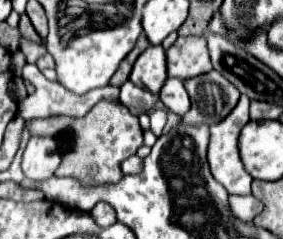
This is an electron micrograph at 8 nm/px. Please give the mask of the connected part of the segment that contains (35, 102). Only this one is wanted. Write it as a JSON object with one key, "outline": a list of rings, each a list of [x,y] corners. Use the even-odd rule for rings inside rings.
{"outline":[[[26,64],[22,68],[22,78],[26,82],[30,82],[34,86],[35,91],[32,96],[24,98],[20,104],[18,104],[18,114],[24,118],[24,120],[32,120],[32,118],[48,118],[48,116],[56,116],[56,114],[62,114],[62,116],[84,116],[94,104],[98,104],[100,100],[118,100],[120,96],[120,88],[108,84],[104,88],[98,88],[98,90],[90,90],[86,92],[84,96],[80,94],[74,94],[70,90],[66,90],[62,84],[58,82],[50,82],[47,78],[44,78],[44,74],[38,70],[36,64]]]}

